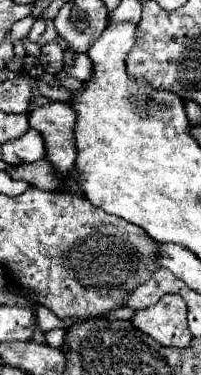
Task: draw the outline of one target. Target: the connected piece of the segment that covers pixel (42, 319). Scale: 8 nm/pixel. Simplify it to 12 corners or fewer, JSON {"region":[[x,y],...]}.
{"region":[[44,307],[36,309],[36,321],[46,333],[56,327],[68,327],[74,319],[60,321]]}

